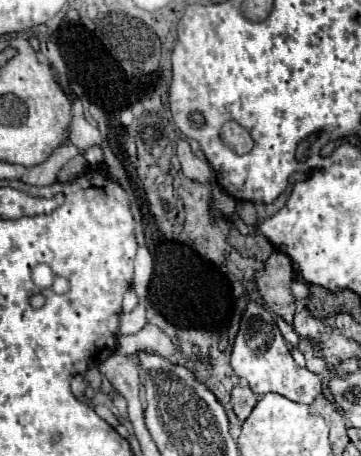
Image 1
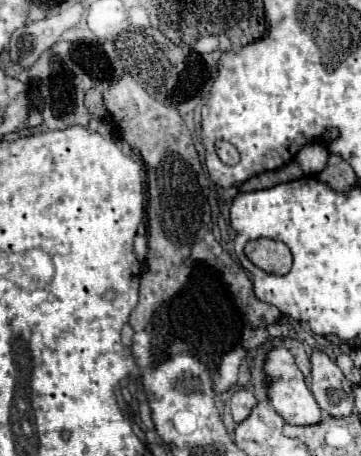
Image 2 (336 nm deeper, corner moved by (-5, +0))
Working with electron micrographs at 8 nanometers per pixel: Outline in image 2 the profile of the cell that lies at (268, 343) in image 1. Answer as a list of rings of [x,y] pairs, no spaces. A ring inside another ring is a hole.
[[[285,347],[269,349],[265,363],[263,363],[263,371],[265,371],[269,403],[285,419],[285,423],[289,423],[289,425],[311,425],[311,423],[319,423],[319,419],[323,419],[323,411],[317,405],[313,393],[309,391],[309,387],[305,383],[305,375],[297,367],[289,349],[285,349]]]

